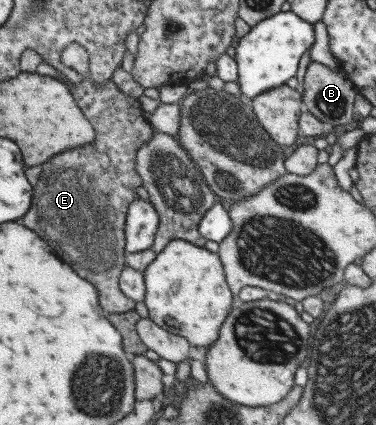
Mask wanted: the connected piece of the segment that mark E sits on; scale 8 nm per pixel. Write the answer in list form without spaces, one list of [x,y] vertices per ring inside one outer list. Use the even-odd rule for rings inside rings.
[[[85,79],[77,86],[78,90],[70,88],[70,92],[94,129],[94,140],[84,148],[52,156],[42,166],[42,172],[38,166],[24,170],[30,184],[36,184],[40,174],[40,184],[32,192],[32,208],[16,222],[38,232],[44,242],[54,246],[52,252],[56,256],[94,286],[106,314],[120,314],[132,310],[135,303],[122,294],[118,284],[119,274],[126,265],[125,214],[128,205],[137,198],[136,186],[141,184],[135,172],[135,152],[152,136],[153,129],[142,117],[137,99],[121,93],[111,80],[92,87]]]

